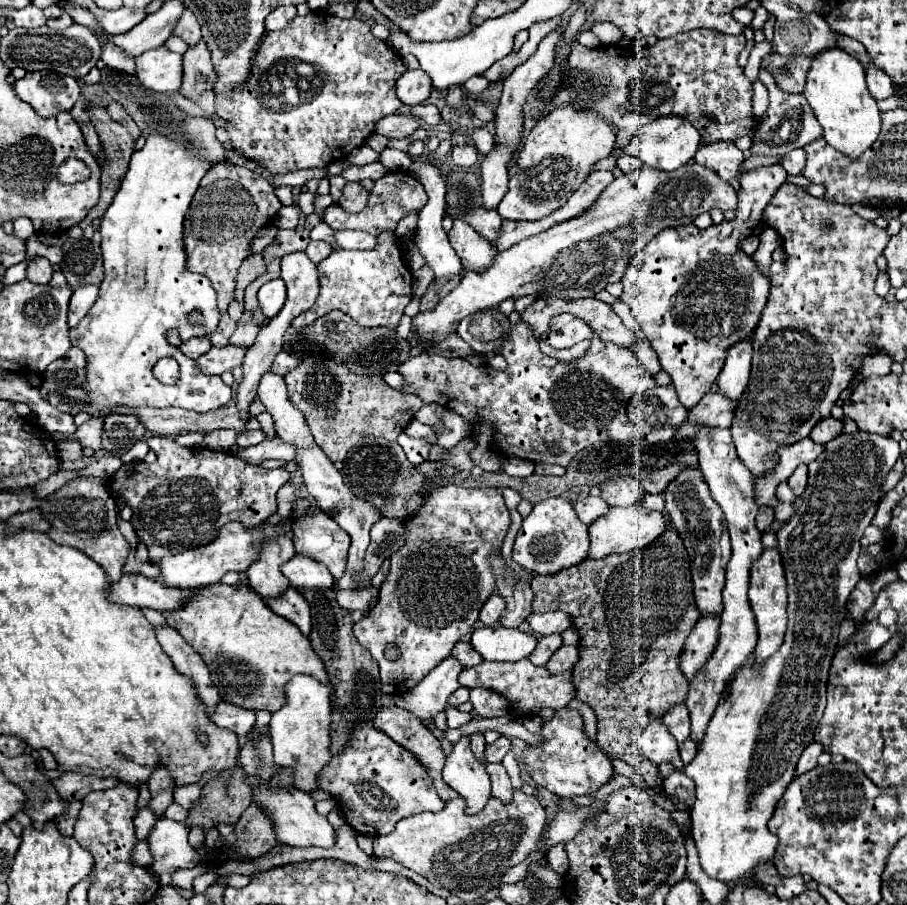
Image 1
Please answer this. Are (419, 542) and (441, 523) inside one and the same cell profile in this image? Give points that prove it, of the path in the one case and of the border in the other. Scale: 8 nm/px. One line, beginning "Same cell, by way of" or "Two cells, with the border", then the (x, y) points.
Same cell, by way of (423, 534)

